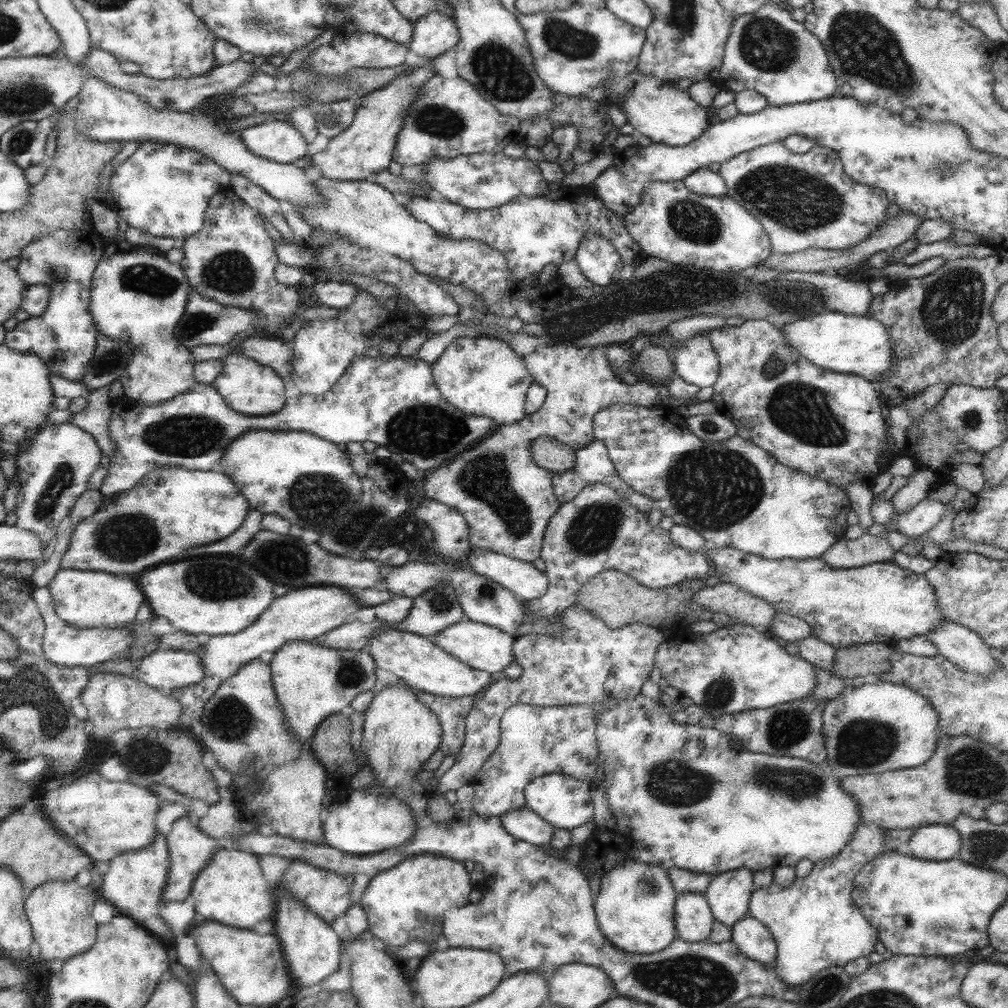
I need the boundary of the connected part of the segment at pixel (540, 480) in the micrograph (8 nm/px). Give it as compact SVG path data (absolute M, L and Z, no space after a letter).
M537 346L531 354L523 356L523 364L533 382L547 392L541 408L517 424L497 426L467 452L427 476L423 486L425 496L463 514L469 526L471 548L491 550L533 564L541 554L547 522L561 506L551 488L553 474L539 468L531 458L533 440L551 438L571 450L579 450L595 440L593 416L597 412L615 404L651 408L661 402L655 384L643 378L637 384L625 384L605 354L605 348Z

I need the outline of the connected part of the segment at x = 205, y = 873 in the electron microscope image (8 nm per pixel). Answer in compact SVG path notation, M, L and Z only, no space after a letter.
M219 848L211 856L205 868L201 868L195 876L189 898L193 900L193 908L199 916L237 930L251 930L257 922L273 920L275 912L275 900L267 894L267 882L263 878L263 872L259 870L257 856L239 852L237 848Z

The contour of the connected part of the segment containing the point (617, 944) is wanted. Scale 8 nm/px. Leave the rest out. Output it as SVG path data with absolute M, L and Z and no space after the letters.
M629 858L621 866L617 866L601 876L601 888L593 900L593 908L597 914L595 916L597 926L599 926L601 934L605 936L605 940L613 948L619 948L619 950L629 952L629 954L653 954L653 952L665 950L677 938L675 922L673 922L675 900L677 900L677 892L673 890L673 884L667 876L667 870L663 870L651 862L641 864L641 862L635 862Z

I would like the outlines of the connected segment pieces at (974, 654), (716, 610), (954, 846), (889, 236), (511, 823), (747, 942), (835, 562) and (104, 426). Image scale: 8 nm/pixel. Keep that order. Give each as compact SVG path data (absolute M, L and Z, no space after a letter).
M941 620L937 628L927 634L927 640L937 648L937 656L947 658L957 668L977 674L989 676L999 670L995 660L995 652L981 640L981 636L961 624Z
M717 584L717 586L711 586L711 588L703 588L699 592L693 594L693 602L703 606L705 610L713 612L713 614L725 614L731 618L731 624L747 624L747 626L753 626L753 628L769 628L773 616L775 616L775 610L771 604L767 604L765 600L759 600L757 596L751 596L747 592L743 592L741 588L737 588L735 584Z
M923 826L913 832L913 836L907 842L907 852L911 858L919 860L949 860L951 856L955 858L961 840L959 832L953 826Z
M899 212L895 218L887 218L875 232L871 232L869 238L861 240L859 244L847 248L847 250L821 250L821 248L807 248L803 252L795 252L795 254L769 254L767 260L763 264L759 264L761 268L767 270L775 270L775 272L805 272L805 274L835 274L837 270L845 268L845 266L855 266L855 264L865 264L867 258L871 258L877 252L889 252L897 246L901 246L905 240L913 238L915 232L919 230L919 226L923 224L923 218L911 212Z
M511 810L501 818L501 824L507 834L515 836L521 842L533 844L533 846L543 846L553 840L553 834L557 828L553 828L549 822L545 822L541 816L533 814L531 810Z
M745 916L743 920L735 922L729 930L731 930L731 942L745 958L773 966L777 958L777 946L771 932L759 920Z
M863 534L855 540L845 540L845 542L833 544L819 558L825 564L829 564L831 568L843 570L843 568L861 568L865 564L889 562L893 558L893 554L895 554L895 550L887 544L887 540Z
M101 386L99 390L95 390L95 392L91 392L89 396L85 396L85 408L83 408L81 412L77 412L77 414L71 414L69 420L67 420L67 424L75 424L75 426L81 428L83 432L89 432L89 436L93 436L93 440L97 442L101 454L109 456L109 460L111 460L111 456L115 454L115 444L113 444L113 440L111 440L111 436L109 436L111 410L113 410L113 408L111 408L111 402L109 402L109 386Z

